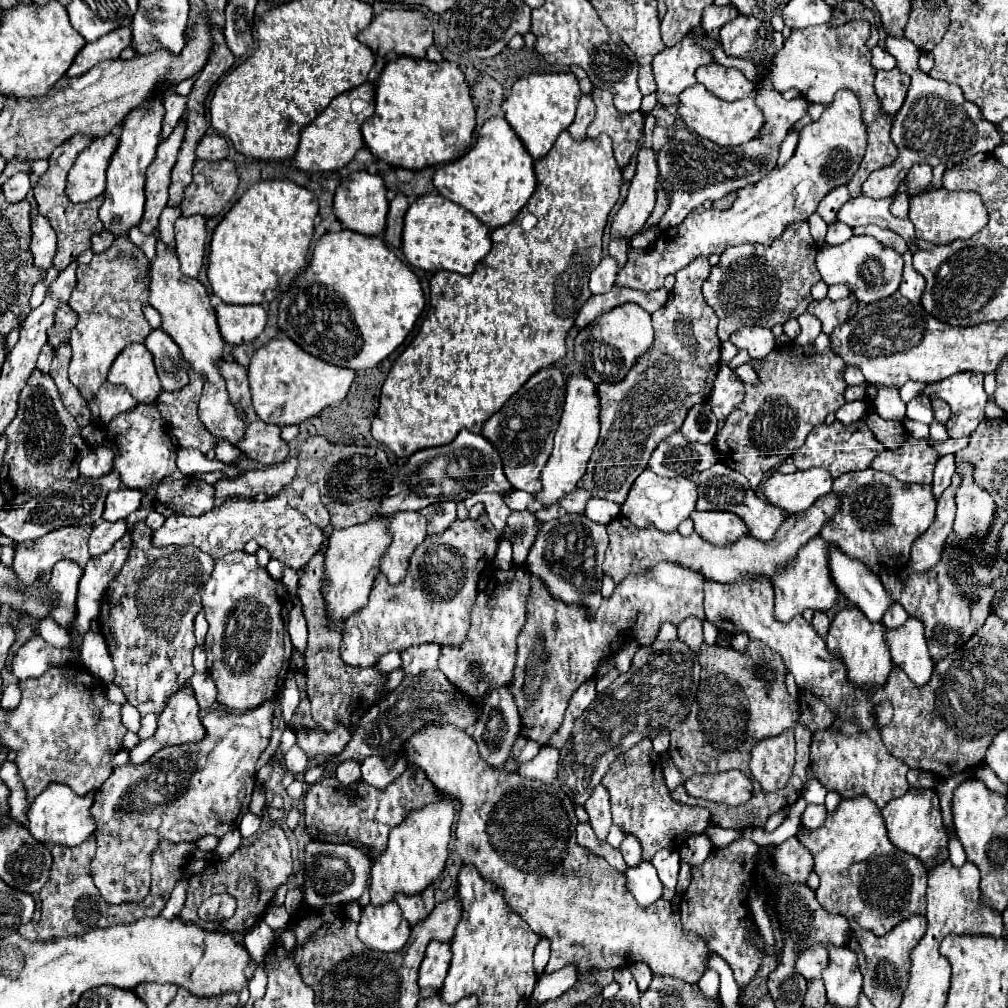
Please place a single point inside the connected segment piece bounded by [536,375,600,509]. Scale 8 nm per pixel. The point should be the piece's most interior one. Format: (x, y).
(577, 434)

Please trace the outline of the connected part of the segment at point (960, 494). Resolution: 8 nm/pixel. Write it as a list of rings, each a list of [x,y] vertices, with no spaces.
[[[958,465],[956,471],[962,473],[962,487],[956,491],[956,521],[954,521],[954,533],[960,541],[966,541],[968,537],[984,537],[988,533],[988,527],[992,523],[992,515],[996,509],[996,503],[992,497],[978,489],[970,481],[970,467]]]

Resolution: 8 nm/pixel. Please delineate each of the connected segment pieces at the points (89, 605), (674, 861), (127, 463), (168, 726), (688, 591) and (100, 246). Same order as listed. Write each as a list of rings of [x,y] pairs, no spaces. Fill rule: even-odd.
[[[146,501],[146,503],[142,503],[142,507],[138,509],[138,511],[134,511],[126,521],[128,521],[128,533],[126,533],[126,537],[122,537],[116,545],[114,545],[114,549],[110,551],[110,553],[106,553],[106,557],[92,557],[90,561],[88,561],[88,565],[84,567],[84,575],[82,575],[82,581],[80,581],[80,587],[78,587],[78,621],[74,621],[74,631],[80,631],[80,629],[84,629],[84,633],[90,629],[90,619],[92,617],[96,617],[98,613],[100,613],[100,605],[102,605],[102,597],[104,597],[104,593],[108,591],[108,585],[110,585],[110,581],[116,577],[116,573],[120,573],[120,569],[124,567],[124,563],[126,563],[126,559],[128,559],[128,551],[130,551],[130,547],[132,547],[132,529],[134,529],[134,525],[138,523],[138,521],[144,521],[146,517],[148,517],[148,513],[152,513],[154,511],[154,505],[150,503],[150,501]]]
[[[660,849],[660,853],[656,853],[652,857],[652,865],[658,869],[658,877],[664,883],[664,887],[666,889],[676,889],[678,871],[680,871],[680,855],[678,855],[678,851]]]
[[[154,403],[136,405],[134,409],[116,415],[110,425],[104,427],[102,447],[108,447],[114,453],[114,471],[120,473],[120,479],[128,489],[144,491],[174,475],[178,469],[176,447],[172,445],[172,437]]]
[[[188,683],[182,685],[182,689],[170,697],[166,709],[160,713],[156,733],[130,751],[130,763],[140,765],[166,745],[200,741],[204,737],[204,725],[200,723],[198,711],[200,707],[192,687]]]
[[[658,563],[654,569],[638,575],[626,577],[616,585],[612,597],[604,599],[594,617],[586,617],[586,609],[578,605],[566,605],[554,597],[550,597],[548,589],[532,577],[532,591],[526,603],[526,625],[518,637],[518,661],[514,671],[514,681],[510,683],[510,691],[514,693],[522,723],[526,725],[526,739],[546,743],[550,735],[560,727],[564,719],[564,711],[568,707],[570,695],[588,679],[596,675],[598,661],[604,655],[612,655],[620,649],[620,631],[622,643],[628,639],[640,639],[642,645],[652,645],[656,639],[658,627],[664,621],[678,625],[686,617],[694,615],[704,619],[704,597],[702,585],[706,577],[700,571],[692,571],[690,567],[676,563]],[[542,633],[546,637],[546,651],[550,661],[546,665],[546,679],[542,681],[538,697],[526,705],[526,697],[522,691],[524,685],[524,667],[532,657],[534,637]]]
[[[104,229],[102,233],[99,233],[98,235],[94,235],[94,237],[92,237],[91,239],[92,247],[91,248],[96,254],[102,253],[106,249],[108,249],[110,245],[112,245],[112,242],[114,240],[115,240],[114,235],[112,235],[112,233]]]

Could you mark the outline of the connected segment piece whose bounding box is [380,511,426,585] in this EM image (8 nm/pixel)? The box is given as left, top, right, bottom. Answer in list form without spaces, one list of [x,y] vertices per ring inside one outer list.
[[[402,511],[390,517],[388,529],[394,541],[380,561],[380,571],[396,585],[406,577],[410,555],[426,539],[426,517],[422,517],[422,513]]]

